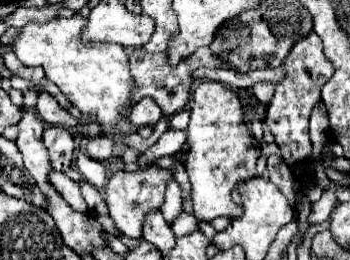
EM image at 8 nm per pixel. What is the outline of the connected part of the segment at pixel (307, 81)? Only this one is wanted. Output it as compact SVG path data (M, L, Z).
M311 33L309 37L301 39L291 49L291 53L287 55L287 59L283 63L283 69L287 71L287 77L275 85L275 97L267 107L265 125L275 135L275 143L279 145L285 163L289 167L293 167L293 171L299 179L299 187L305 187L305 185L313 183L313 177L309 177L309 169L305 167L311 157L309 115L311 115L311 109L321 101L319 93L321 93L321 87L333 75L333 63L323 53L323 41L319 41L319 37L315 33Z

